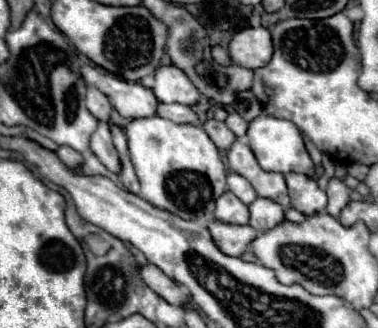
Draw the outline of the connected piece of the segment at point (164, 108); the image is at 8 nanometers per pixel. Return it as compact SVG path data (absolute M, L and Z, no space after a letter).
M158 103L158 111L156 111L158 117L164 117L164 119L170 119L174 123L190 123L190 125L200 125L196 113L186 107L186 105L180 105L180 103Z

